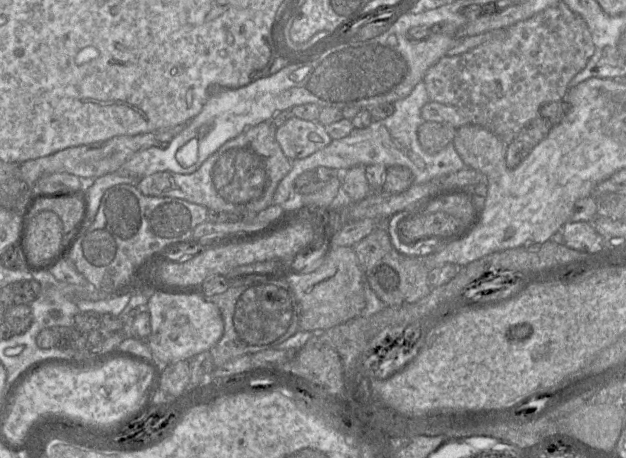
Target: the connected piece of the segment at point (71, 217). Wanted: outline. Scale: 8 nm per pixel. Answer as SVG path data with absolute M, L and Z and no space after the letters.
M52 194L38 198L31 209L25 209L25 218L31 218L41 211L52 211L61 219L64 240L74 238L81 230L80 225L86 214L85 197L75 194Z

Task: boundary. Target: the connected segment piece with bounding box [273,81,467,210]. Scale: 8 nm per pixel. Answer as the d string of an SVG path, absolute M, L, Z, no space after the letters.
M421 81L407 97L393 103L394 112L391 116L384 120L373 121L366 128L354 128L348 136L332 140L328 146L306 158L291 160L292 169L284 177L284 180L281 180L278 184L273 205L281 206L283 210L301 207L303 205L302 195L296 191L295 180L302 173L321 166L348 170L358 165L381 164L386 167L399 165L411 170L414 183L426 183L432 179L438 179L464 169L467 166L457 153L453 143L449 143L437 153L427 153L422 149L418 141L417 131L424 122L421 117L421 110L428 102L430 102L430 99L427 90L425 84Z

